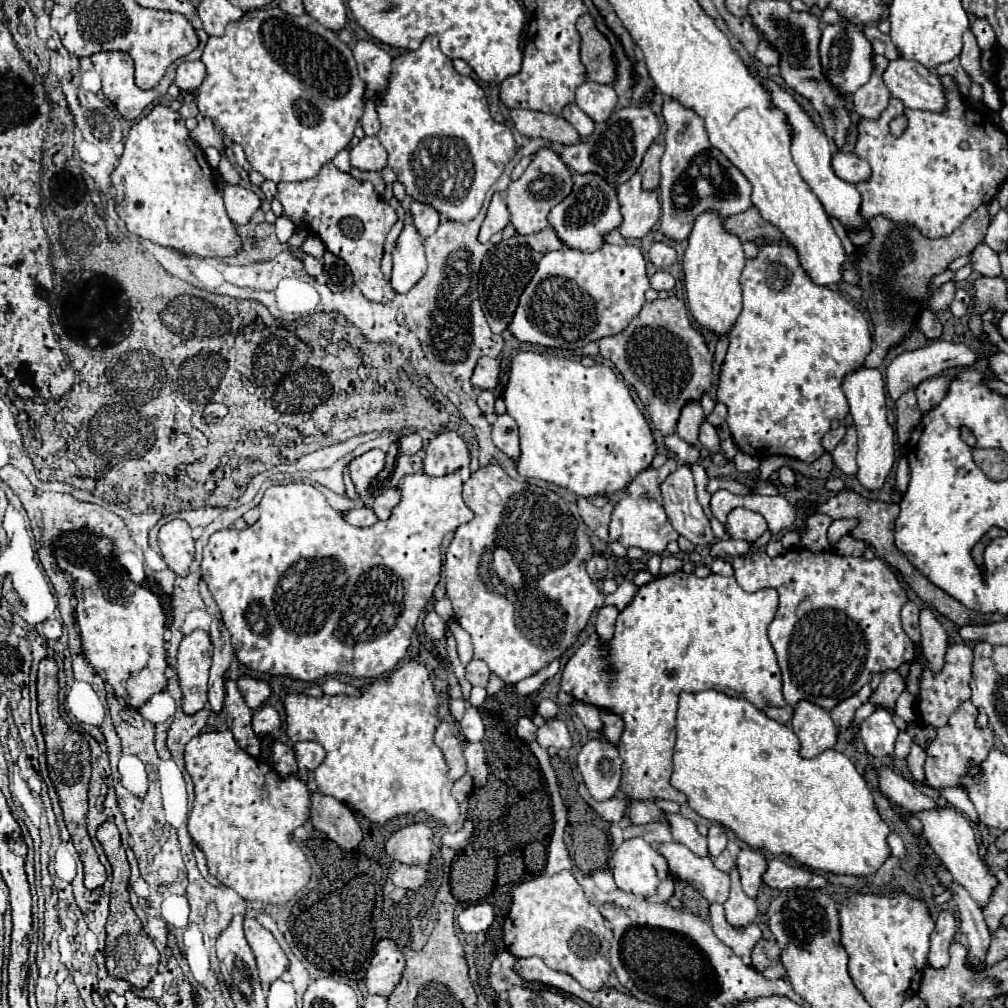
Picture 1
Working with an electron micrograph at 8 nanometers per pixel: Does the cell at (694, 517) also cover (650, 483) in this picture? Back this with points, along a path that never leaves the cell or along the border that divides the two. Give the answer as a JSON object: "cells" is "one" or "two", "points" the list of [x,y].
{"cells":"two","points":[[677,469],[663,481],[661,493],[666,516],[670,519],[674,530],[678,532],[680,538]]}

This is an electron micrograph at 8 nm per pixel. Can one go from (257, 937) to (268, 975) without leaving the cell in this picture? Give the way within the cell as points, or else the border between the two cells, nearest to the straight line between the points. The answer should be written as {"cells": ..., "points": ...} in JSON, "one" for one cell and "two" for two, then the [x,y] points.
{"cells":"one","points":[[266,956]]}

